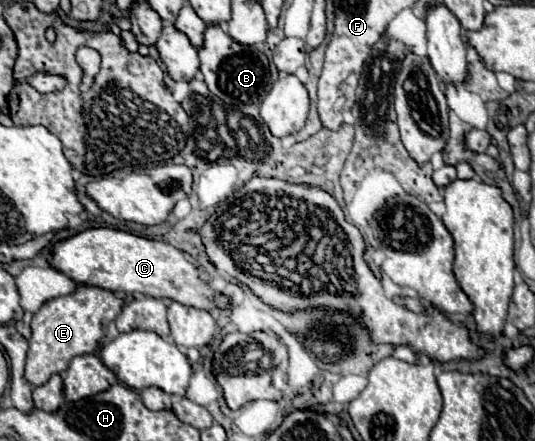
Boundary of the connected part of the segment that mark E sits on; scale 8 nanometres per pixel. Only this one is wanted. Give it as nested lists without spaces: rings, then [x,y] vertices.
[[[80,284],[68,296],[48,300],[32,318],[32,338],[26,358],[26,378],[34,386],[40,386],[52,374],[64,372],[74,356],[98,350],[104,340],[104,332],[108,330],[108,324],[116,320],[124,304],[126,302],[118,298],[114,292],[86,284]]]

